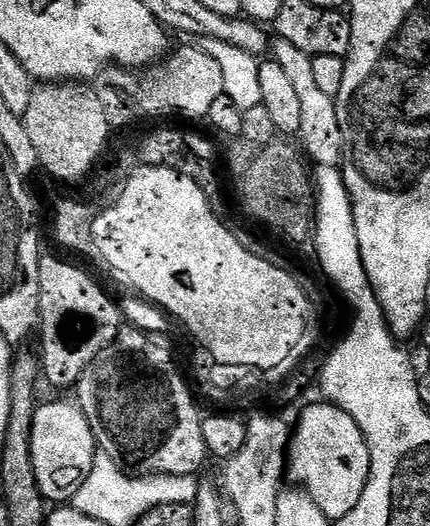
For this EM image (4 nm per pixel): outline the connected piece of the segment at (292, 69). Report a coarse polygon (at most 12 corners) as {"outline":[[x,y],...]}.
{"outline":[[275,39],[301,111],[297,139],[315,165],[341,165],[334,97],[315,81],[311,56]]}

